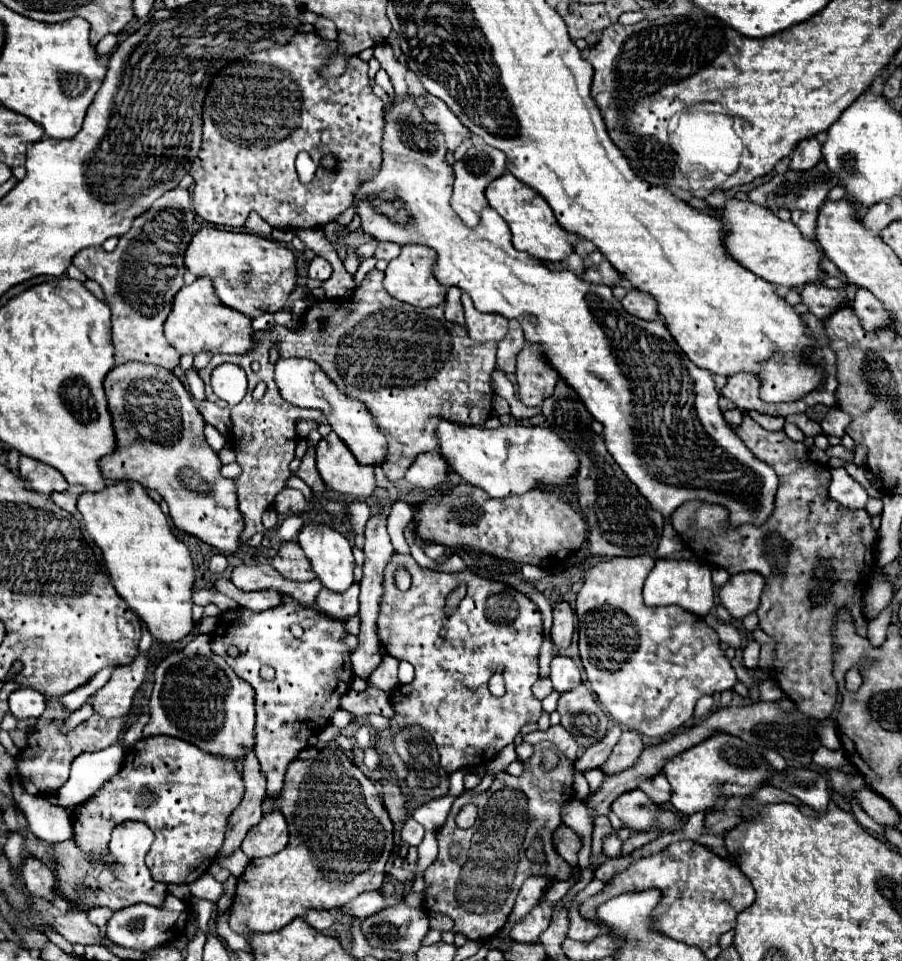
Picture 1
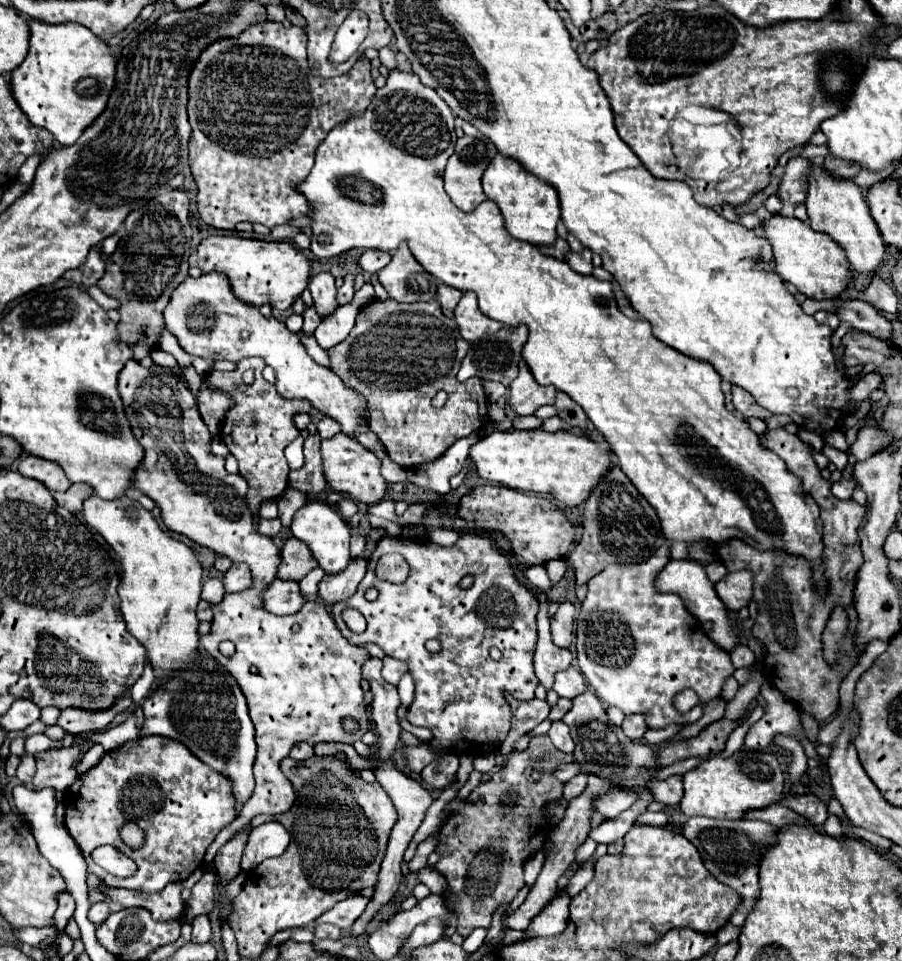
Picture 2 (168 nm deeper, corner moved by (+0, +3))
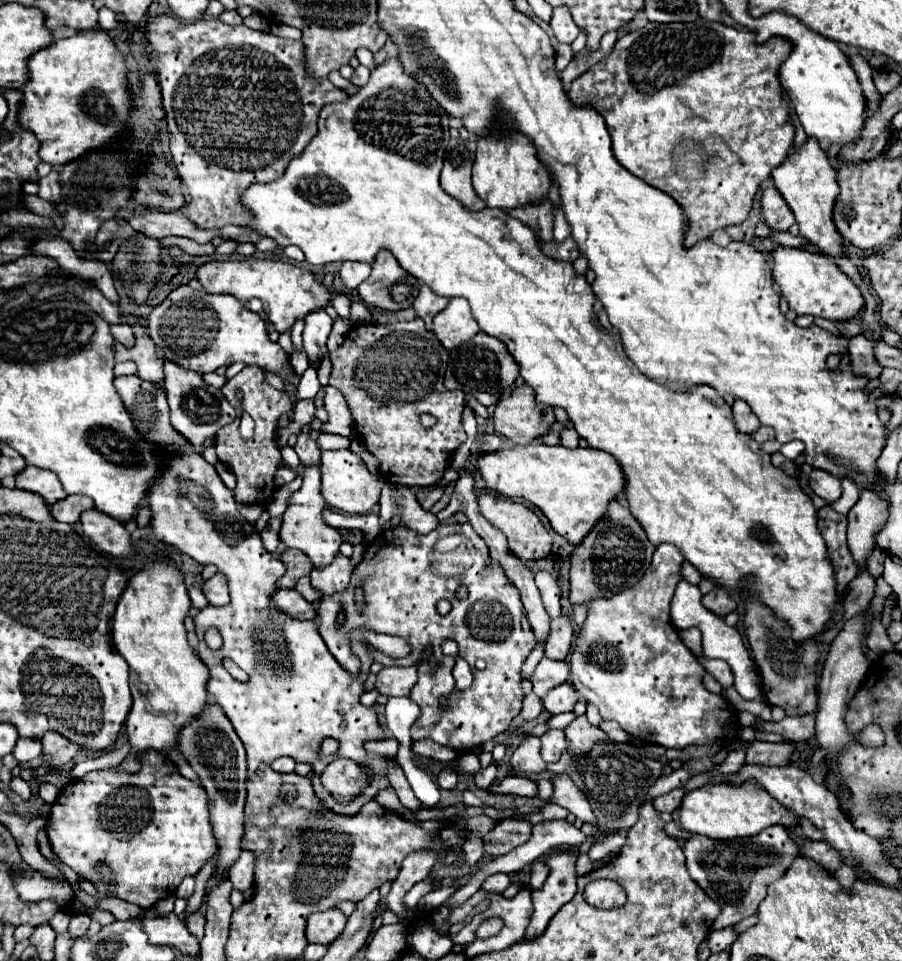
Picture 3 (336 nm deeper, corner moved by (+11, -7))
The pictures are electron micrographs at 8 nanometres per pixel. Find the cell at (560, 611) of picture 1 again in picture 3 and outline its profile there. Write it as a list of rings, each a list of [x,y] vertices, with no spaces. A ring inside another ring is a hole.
[[[561,615],[551,619],[551,631],[545,643],[545,657],[549,659],[567,659],[573,645],[573,627],[569,617]]]

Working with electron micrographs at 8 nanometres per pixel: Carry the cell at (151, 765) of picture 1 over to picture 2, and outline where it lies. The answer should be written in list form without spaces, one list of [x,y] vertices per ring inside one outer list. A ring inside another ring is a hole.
[[[150,735],[108,751],[96,767],[78,775],[72,787],[64,791],[64,811],[64,825],[80,847],[88,871],[96,873],[108,887],[156,893],[172,881],[188,879],[202,865],[214,837],[236,819],[236,801],[224,775],[198,761],[182,743]],[[128,821],[144,831],[144,843],[138,849],[128,847],[118,837],[120,827]],[[106,843],[128,853],[138,865],[138,875],[116,879],[98,867],[90,853]]]

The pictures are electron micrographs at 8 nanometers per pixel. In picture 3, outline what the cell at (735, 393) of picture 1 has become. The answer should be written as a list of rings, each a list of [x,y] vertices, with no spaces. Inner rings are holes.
[[[737,399],[733,403],[733,419],[735,419],[735,425],[741,433],[755,433],[759,429],[759,419],[747,407],[747,403],[743,403],[741,399]]]

